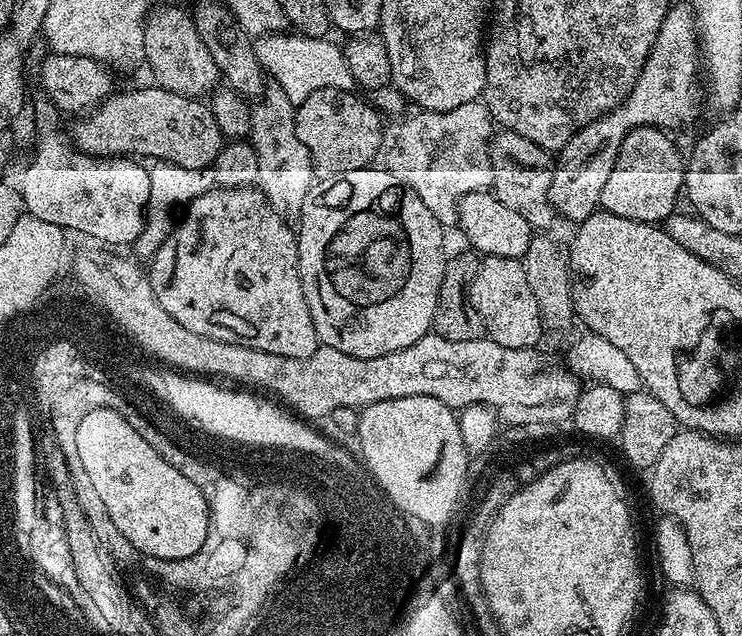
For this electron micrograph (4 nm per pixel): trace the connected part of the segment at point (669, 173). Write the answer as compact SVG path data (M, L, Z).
M635 128L626 134L622 146L618 150L618 158L614 162L614 170L610 170L606 187L602 190L600 208L610 214L618 214L618 218L630 218L634 222L646 222L659 225L677 211L676 199L681 199L684 192L685 157L680 157L676 144L669 133L662 128Z

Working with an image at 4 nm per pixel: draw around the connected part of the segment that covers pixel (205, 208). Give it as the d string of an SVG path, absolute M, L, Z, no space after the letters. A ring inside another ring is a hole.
M219 186L194 198L183 209L182 215L175 221L175 225L165 241L150 257L152 268L147 269L148 281L158 298L162 302L162 310L174 318L174 322L182 322L186 330L194 330L194 334L202 334L210 338L218 338L222 342L234 342L242 346L250 346L254 350L266 350L268 354L282 354L286 358L310 358L318 346L314 322L310 318L310 310L306 306L306 298L300 281L300 267L298 266L298 246L296 245L297 233L287 219L281 216L270 206L259 187L251 188L221 188Z

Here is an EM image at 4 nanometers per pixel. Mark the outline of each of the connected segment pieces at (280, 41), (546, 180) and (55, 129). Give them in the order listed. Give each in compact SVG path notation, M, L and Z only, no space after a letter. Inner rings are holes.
M273 34L255 41L256 57L264 72L282 90L286 90L286 98L290 102L300 105L314 94L314 90L337 88L343 92L353 91L350 66L346 66L344 49L338 43L331 44L331 39L317 38L315 36L302 36L292 34L285 38L280 34ZM288 39L289 40L284 40Z
M500 130L493 135L490 141L492 153L492 177L491 191L498 198L498 202L510 206L517 214L522 214L526 222L530 222L533 229L548 230L552 223L558 220L557 214L548 203L548 191L552 181L554 167L553 157L540 148L530 138L522 138L522 134Z
M43 102L36 108L36 153L24 172L24 181L19 181L20 193L24 196L24 211L34 218L42 218L42 222L50 222L54 226L69 233L81 232L106 246L132 246L143 232L145 212L150 198L150 172L132 158L114 156L88 156L77 152L71 143L60 144L60 119L62 113L50 102Z

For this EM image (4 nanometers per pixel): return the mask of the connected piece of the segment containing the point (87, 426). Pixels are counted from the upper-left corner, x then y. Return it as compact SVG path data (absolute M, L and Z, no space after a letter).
M96 408L81 416L76 434L78 455L82 458L108 515L114 518L115 526L133 543L137 553L163 560L181 560L198 554L210 523L210 505L198 486L194 486L190 479L184 478L174 466L170 466L162 454L126 422L122 414L112 409Z

